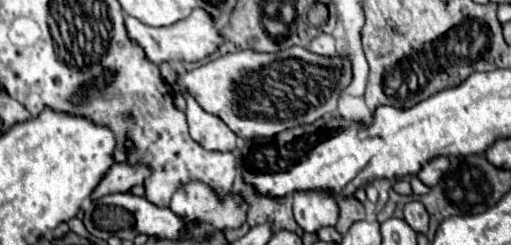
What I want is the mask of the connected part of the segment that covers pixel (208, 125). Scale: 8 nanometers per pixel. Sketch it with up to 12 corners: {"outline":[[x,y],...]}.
{"outline":[[187,100],[189,134],[205,150],[233,152],[237,136],[223,120]]}

